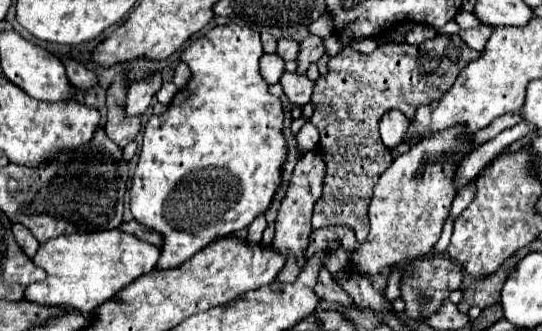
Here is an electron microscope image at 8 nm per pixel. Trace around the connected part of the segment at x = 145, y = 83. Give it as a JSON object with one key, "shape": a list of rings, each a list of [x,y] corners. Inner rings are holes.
{"shape":[[[151,72],[145,74],[141,80],[135,80],[129,86],[129,94],[127,94],[127,114],[135,116],[135,114],[143,114],[145,108],[151,104],[153,96],[159,92],[163,84],[163,78],[159,72]]]}

